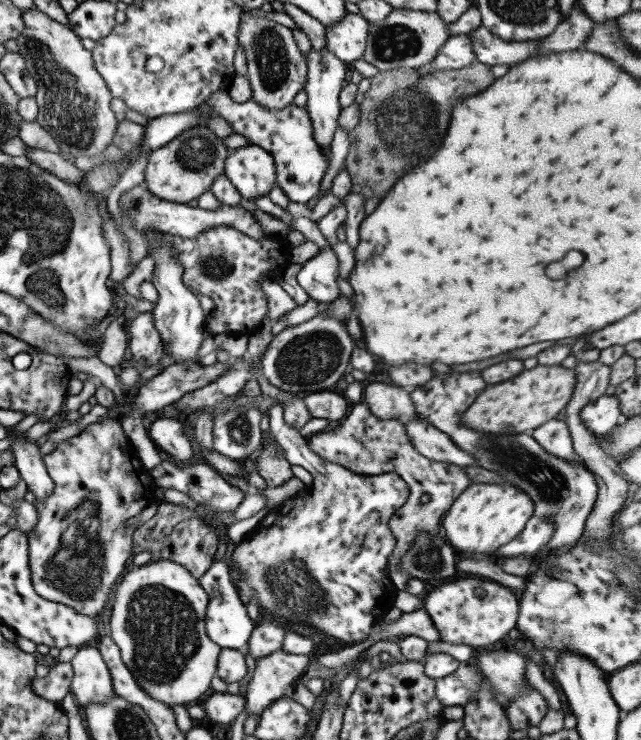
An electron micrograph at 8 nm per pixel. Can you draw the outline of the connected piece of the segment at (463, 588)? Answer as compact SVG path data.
M472 578L455 579L455 582L444 583L439 588L431 590L423 600L423 610L432 619L435 629L439 631L440 641L453 643L455 645L464 644L476 649L479 647L488 648L489 645L507 636L507 632L515 629L516 617L518 616L518 604L515 594L507 587L499 583L483 582Z

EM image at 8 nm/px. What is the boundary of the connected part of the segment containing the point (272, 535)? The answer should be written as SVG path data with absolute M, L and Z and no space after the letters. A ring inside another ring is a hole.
M268 401L264 403L263 409L268 418L268 431L271 432L271 436L273 436L273 440L275 440L277 446L280 446L281 450L283 450L283 457L289 461L289 464L303 467L307 472L311 473L312 482L305 488L302 488L297 494L285 499L277 507L273 507L263 515L252 531L244 539L235 544L235 549L231 552L231 562L233 562L233 568L235 568L231 571L231 580L236 588L237 597L240 598L241 605L243 606L253 600L259 612L269 614L271 618L285 620L287 623L289 623L289 620L300 623L301 625L313 628L313 630L318 630L321 634L325 634L325 636L329 636L333 640L340 640L344 643L354 644L361 642L369 636L373 624L382 618L391 608L394 608L392 603L398 590L390 582L387 562L389 561L391 552L395 549L395 539L389 530L388 522L391 515L407 500L409 496L407 485L395 473L359 476L353 474L353 472L349 472L349 470L345 470L342 466L319 458L319 456L313 454L307 448L306 437L301 436L295 427L289 427L289 424L285 424L282 417L281 403L278 401L275 401L275 403Z

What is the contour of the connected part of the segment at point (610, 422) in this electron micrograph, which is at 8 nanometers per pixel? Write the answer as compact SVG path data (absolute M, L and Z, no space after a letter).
M603 394L589 401L581 408L579 419L595 435L609 433L622 421L617 397Z

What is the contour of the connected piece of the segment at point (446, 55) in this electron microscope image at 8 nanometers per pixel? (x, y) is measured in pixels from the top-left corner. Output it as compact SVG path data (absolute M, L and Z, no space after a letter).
M448 34L441 48L437 49L435 57L431 61L426 60L417 69L423 75L433 70L461 68L473 60L476 60L475 54L468 36Z

